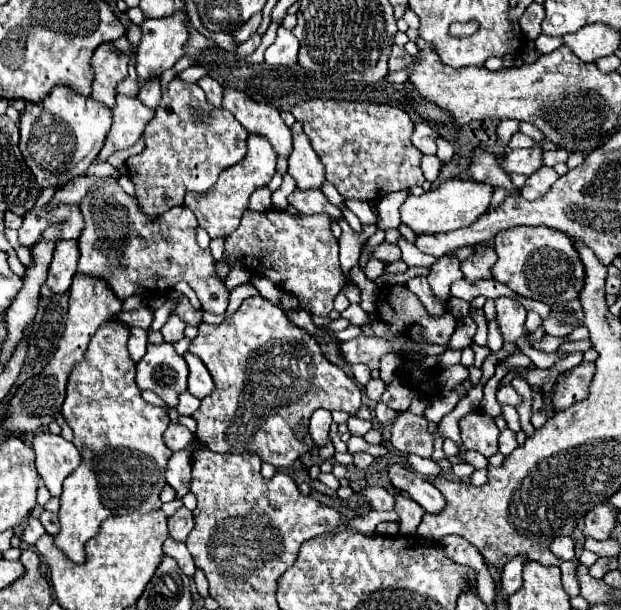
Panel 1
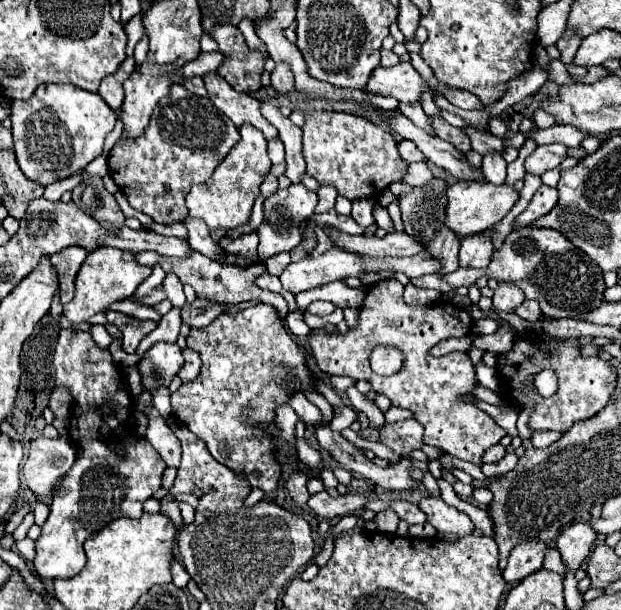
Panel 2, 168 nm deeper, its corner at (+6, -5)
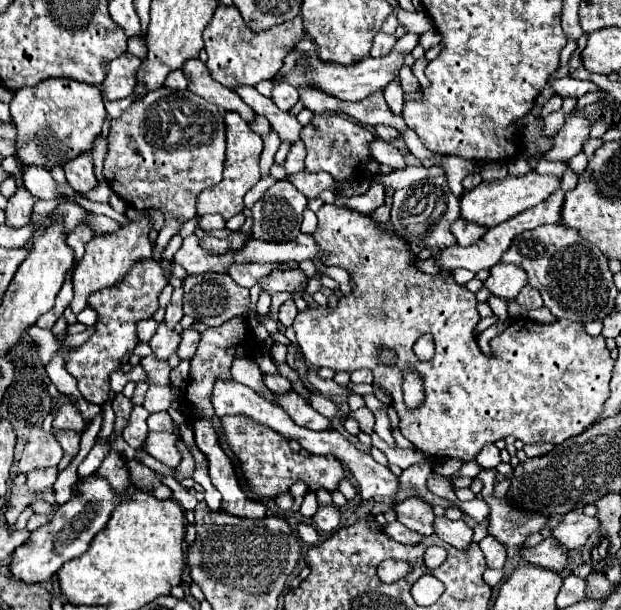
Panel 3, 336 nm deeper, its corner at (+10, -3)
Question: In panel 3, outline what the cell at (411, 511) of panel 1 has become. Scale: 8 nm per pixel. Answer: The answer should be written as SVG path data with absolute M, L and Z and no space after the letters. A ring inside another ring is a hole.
M408 497L396 503L396 515L398 521L406 525L410 531L416 531L424 537L434 535L434 513L426 501L418 497Z

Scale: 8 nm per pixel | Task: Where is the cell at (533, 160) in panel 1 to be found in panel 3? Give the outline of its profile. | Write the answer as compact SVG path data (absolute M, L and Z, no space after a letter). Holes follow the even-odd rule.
M570 113L566 117L564 127L554 137L554 149L548 151L544 155L544 159L546 161L564 161L564 159L572 159L574 155L578 155L582 151L584 143L590 139L592 123L594 121L588 117Z

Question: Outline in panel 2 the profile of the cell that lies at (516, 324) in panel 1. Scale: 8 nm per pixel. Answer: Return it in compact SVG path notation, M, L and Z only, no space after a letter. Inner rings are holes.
M500 283L492 297L492 305L500 313L514 313L522 305L522 301L524 293L520 293L514 283Z

